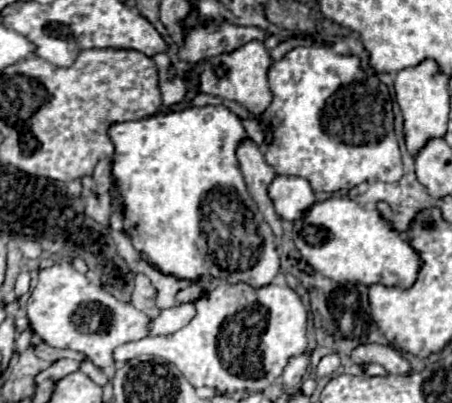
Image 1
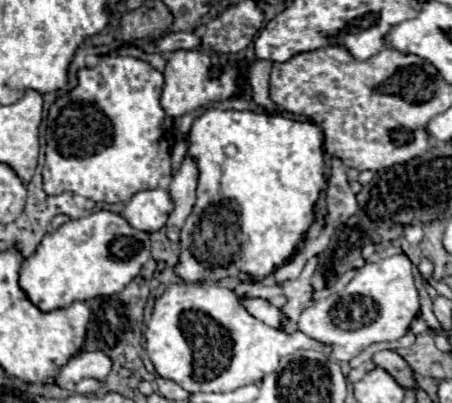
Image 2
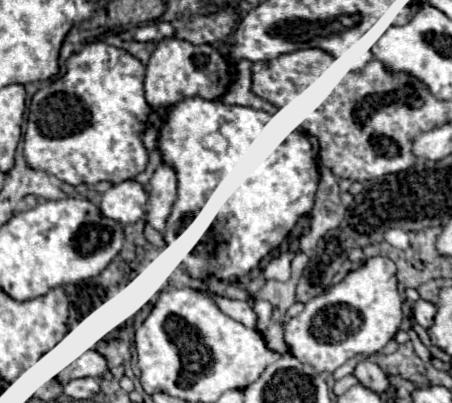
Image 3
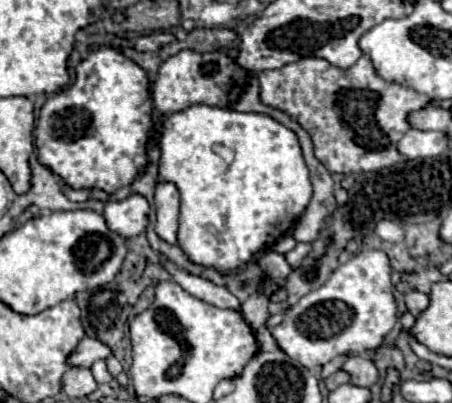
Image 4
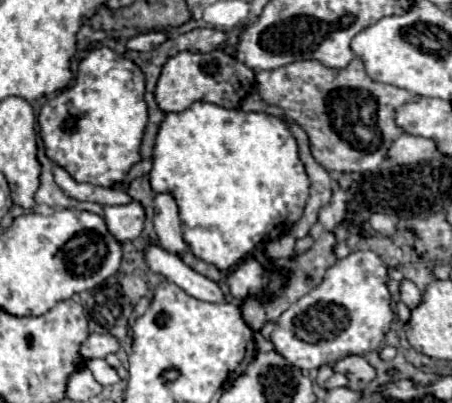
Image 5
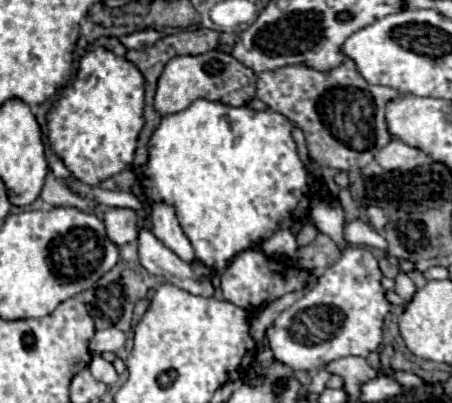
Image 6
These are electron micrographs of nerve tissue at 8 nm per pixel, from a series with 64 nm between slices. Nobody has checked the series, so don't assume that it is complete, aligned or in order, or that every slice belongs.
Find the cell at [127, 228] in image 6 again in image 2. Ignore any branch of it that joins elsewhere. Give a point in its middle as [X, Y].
[148, 210]

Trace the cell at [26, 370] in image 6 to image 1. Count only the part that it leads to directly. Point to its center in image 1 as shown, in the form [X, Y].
[421, 318]

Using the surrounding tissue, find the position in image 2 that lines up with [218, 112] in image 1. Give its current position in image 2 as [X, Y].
[218, 115]

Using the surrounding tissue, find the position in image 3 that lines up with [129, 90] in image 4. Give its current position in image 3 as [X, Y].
[121, 81]

